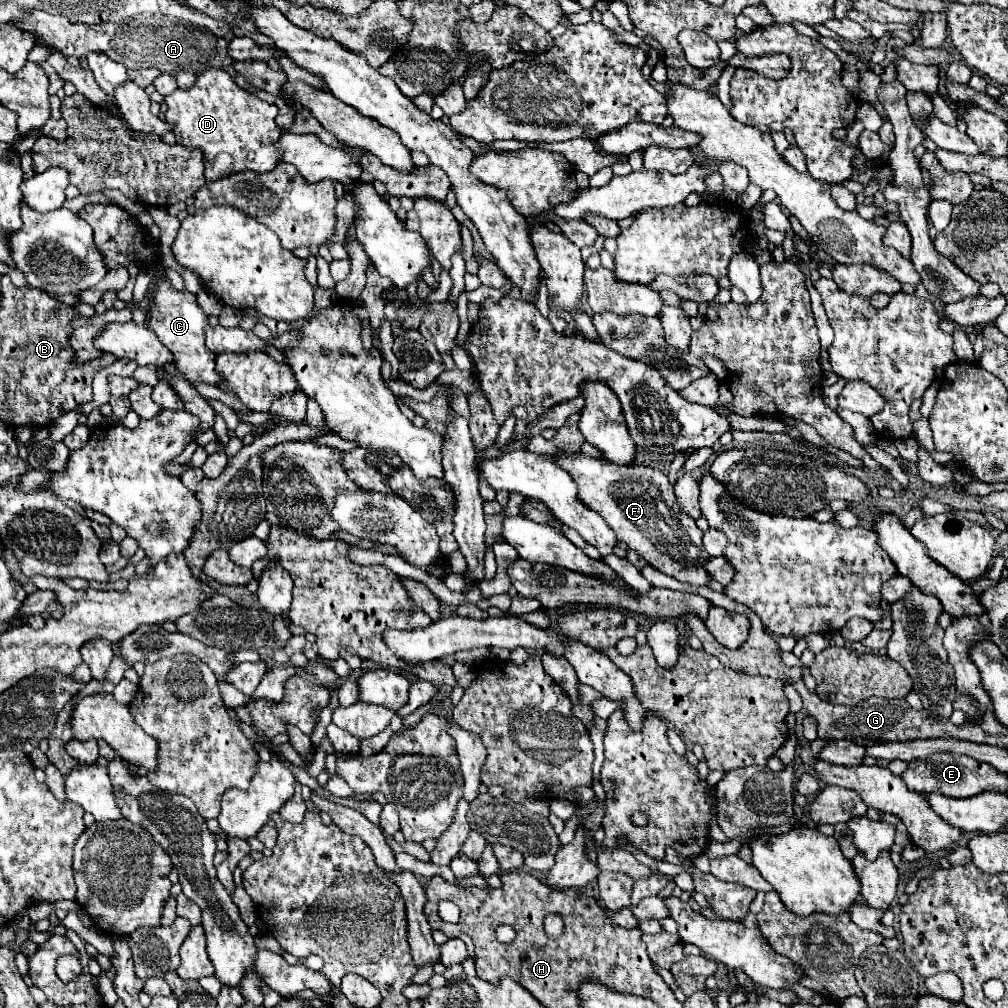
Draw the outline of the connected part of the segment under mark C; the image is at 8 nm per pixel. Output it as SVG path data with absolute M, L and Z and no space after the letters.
M162 281L154 293L154 303L146 311L148 311L148 327L174 353L174 361L188 381L202 381L208 385L218 385L220 381L224 381L224 377L220 377L214 371L216 355L204 343L208 315L198 305L194 293L176 291L170 285L170 281Z

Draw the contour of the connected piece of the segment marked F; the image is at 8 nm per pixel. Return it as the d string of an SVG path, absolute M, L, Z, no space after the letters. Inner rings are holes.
M582 453L572 457L556 455L556 461L560 461L560 467L564 467L578 483L580 501L600 513L628 549L640 553L654 569L678 579L680 583L700 587L712 581L706 571L710 557L702 547L702 531L696 521L680 509L674 489L662 471L642 465L622 467Z

